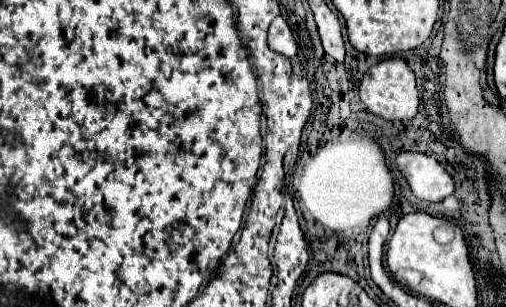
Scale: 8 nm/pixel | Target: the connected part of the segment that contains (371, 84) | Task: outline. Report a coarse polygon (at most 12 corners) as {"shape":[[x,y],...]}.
{"shape":[[400,58],[374,64],[360,84],[368,112],[410,120],[420,98]]}

